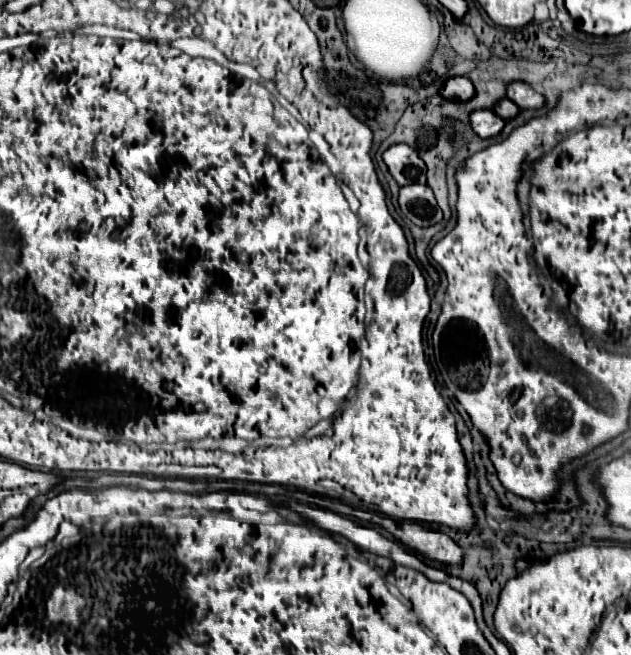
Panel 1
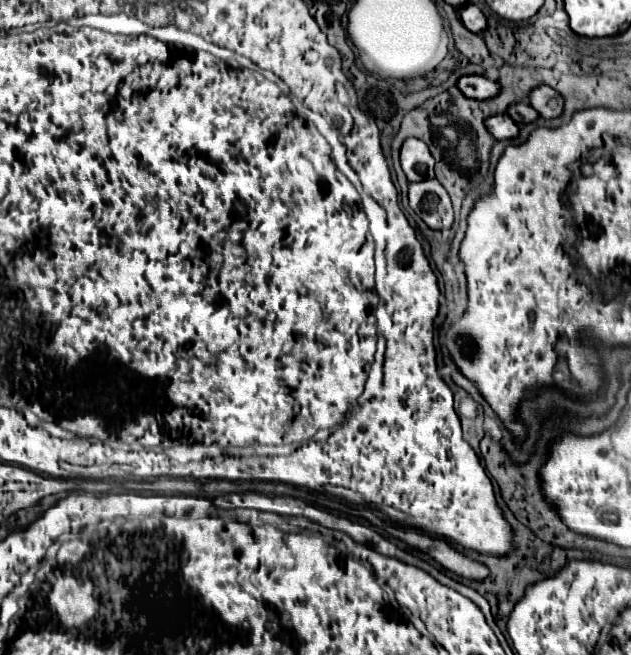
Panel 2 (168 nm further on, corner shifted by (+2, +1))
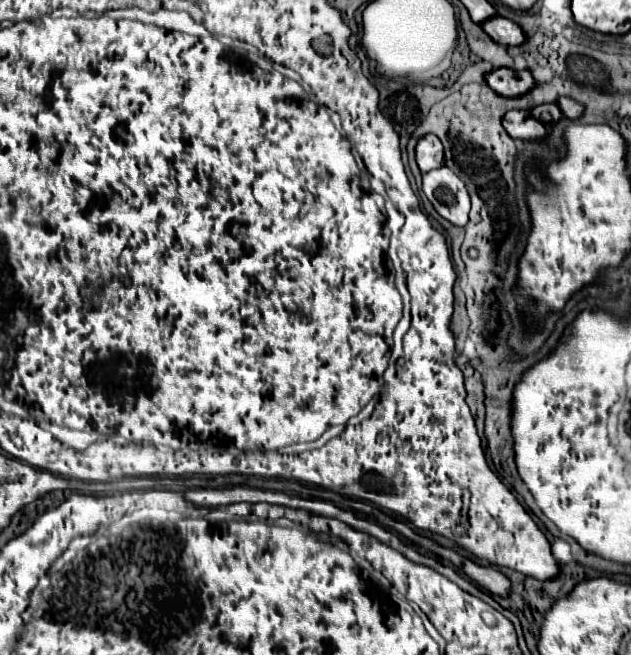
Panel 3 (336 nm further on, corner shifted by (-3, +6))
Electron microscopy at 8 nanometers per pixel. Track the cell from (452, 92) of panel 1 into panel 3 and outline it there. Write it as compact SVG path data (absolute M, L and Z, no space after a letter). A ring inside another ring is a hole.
M494 69L484 75L486 85L502 97L518 97L528 93L534 87L534 79L530 71L512 71L512 69Z

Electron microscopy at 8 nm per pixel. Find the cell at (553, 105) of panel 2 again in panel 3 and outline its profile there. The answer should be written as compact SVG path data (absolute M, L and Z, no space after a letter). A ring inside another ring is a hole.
M558 97L556 99L556 105L560 107L560 111L564 113L564 117L576 121L580 115L582 115L582 105L570 97Z

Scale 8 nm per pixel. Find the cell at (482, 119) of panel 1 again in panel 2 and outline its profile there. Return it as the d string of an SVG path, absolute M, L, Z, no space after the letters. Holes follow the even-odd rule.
M509 114L489 116L489 120L485 124L495 140L507 140L507 138L515 138L519 134L519 124L515 124Z

